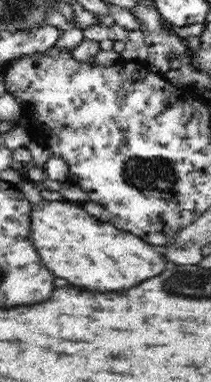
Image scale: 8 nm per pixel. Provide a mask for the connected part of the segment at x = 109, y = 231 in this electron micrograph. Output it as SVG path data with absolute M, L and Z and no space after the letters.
M43 201L31 211L31 239L36 252L46 267L60 279L66 279L74 287L88 287L92 291L126 291L152 275L160 275L166 267L166 258L156 253L155 247L138 239L128 231L118 231L110 223L102 223L88 214L81 204L60 201Z

